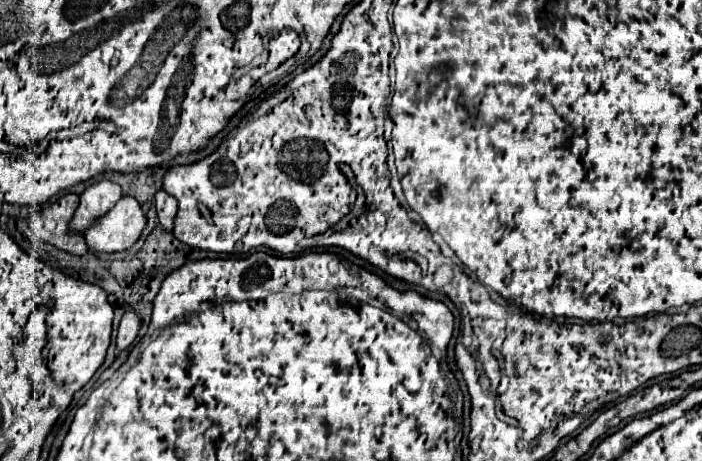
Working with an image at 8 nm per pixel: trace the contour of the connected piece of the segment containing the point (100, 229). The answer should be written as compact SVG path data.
M124 195L108 213L104 213L104 217L98 217L98 221L92 223L84 231L84 239L86 239L88 247L90 247L90 251L102 251L102 253L124 251L124 249L130 249L138 241L144 225L146 225L146 217L144 217L144 213L140 209L140 203L134 197Z

